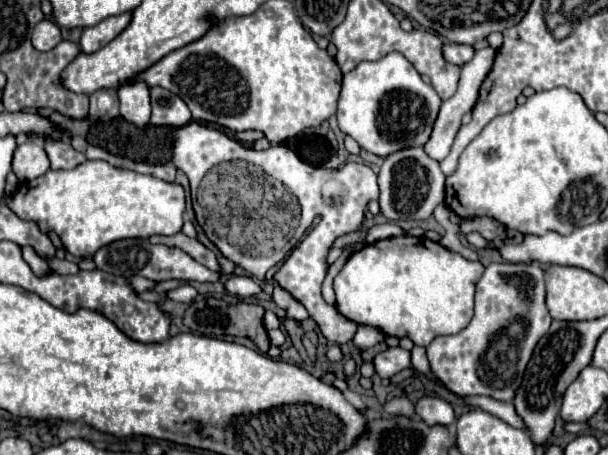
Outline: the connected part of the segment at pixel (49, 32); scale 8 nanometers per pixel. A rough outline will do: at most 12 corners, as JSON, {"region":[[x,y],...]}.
{"region":[[41,20],[31,40],[37,50],[51,50],[61,42],[55,22]]}

